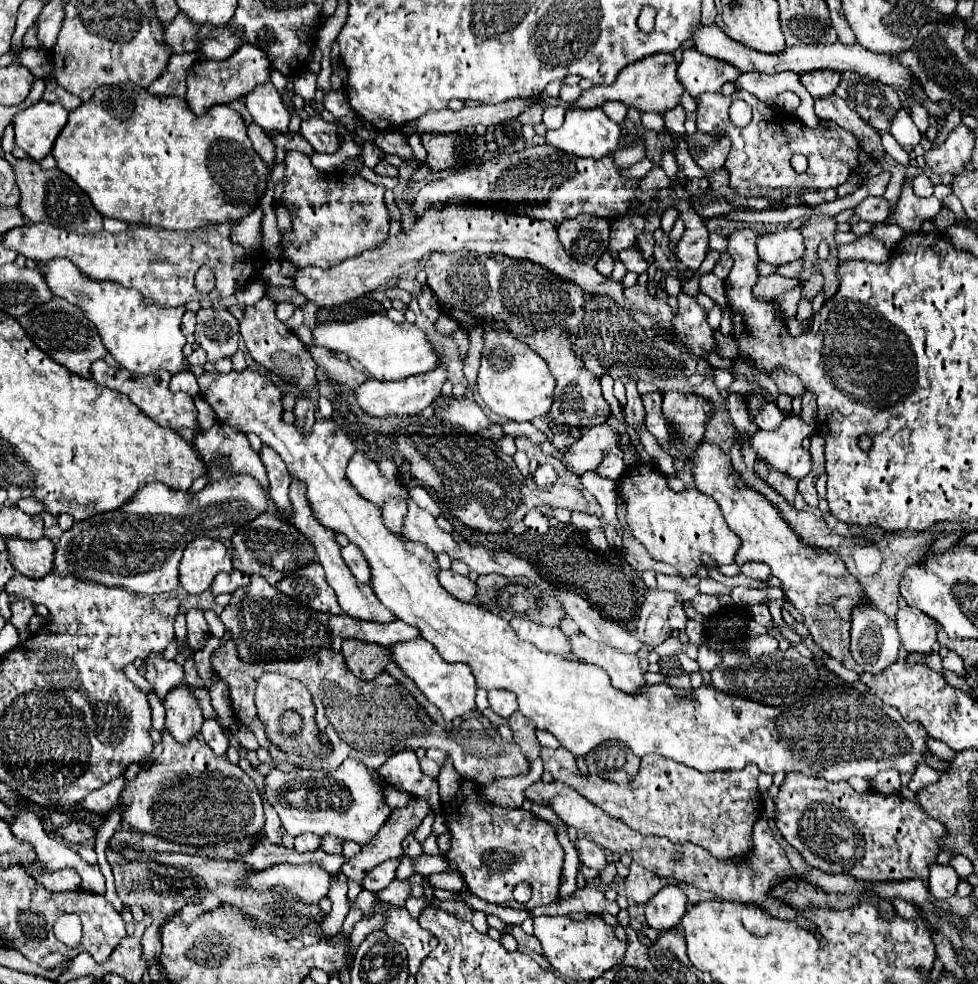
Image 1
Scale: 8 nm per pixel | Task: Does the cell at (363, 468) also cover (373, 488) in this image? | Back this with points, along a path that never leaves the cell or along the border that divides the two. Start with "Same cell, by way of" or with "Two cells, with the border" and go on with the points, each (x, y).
Same cell, by way of (364, 479)

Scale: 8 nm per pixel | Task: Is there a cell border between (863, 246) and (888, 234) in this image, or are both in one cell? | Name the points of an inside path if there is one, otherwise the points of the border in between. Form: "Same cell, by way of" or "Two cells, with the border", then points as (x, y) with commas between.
Two cells, with the border (869, 233), (875, 235), (892, 251)

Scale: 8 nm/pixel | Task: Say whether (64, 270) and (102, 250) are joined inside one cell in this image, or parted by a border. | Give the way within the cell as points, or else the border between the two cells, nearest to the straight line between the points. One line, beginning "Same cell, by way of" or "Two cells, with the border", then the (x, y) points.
Two cells, with the border (36, 265), (59, 256), (67, 257), (76, 267), (81, 268), (92, 279), (113, 281), (114, 283), (122, 284), (122, 287), (134, 288), (139, 291)

